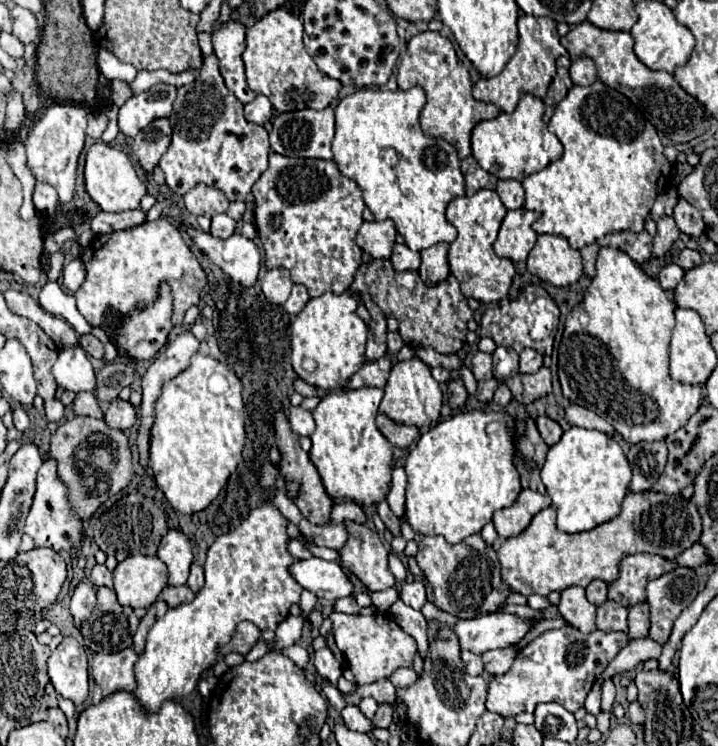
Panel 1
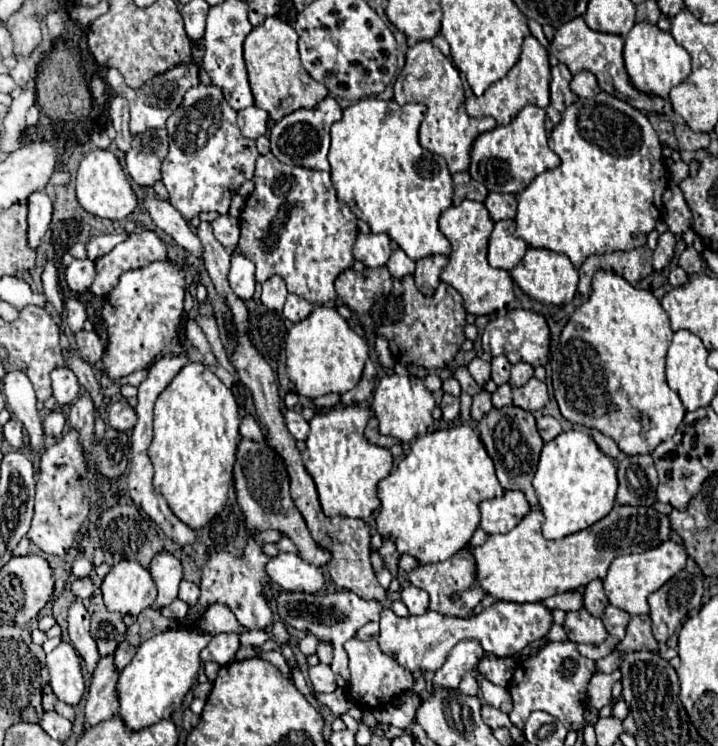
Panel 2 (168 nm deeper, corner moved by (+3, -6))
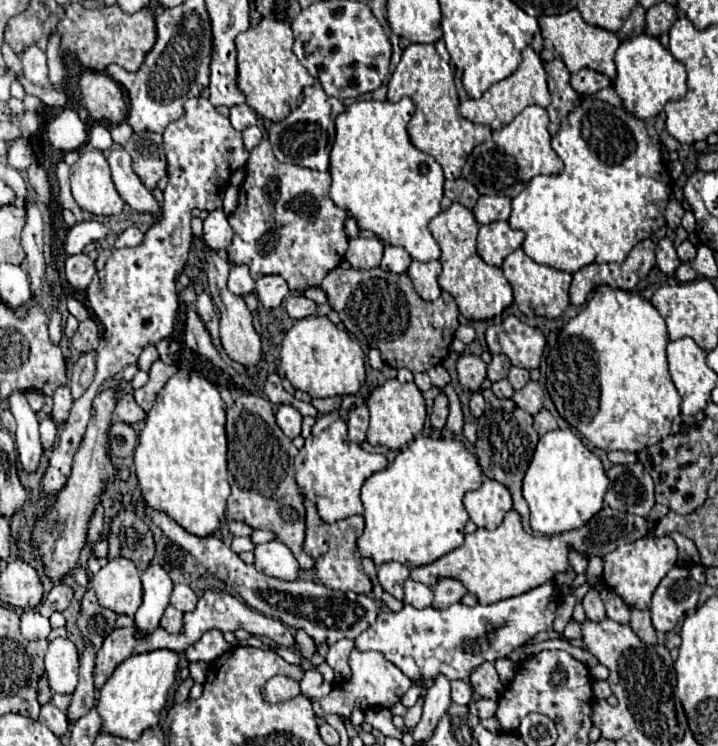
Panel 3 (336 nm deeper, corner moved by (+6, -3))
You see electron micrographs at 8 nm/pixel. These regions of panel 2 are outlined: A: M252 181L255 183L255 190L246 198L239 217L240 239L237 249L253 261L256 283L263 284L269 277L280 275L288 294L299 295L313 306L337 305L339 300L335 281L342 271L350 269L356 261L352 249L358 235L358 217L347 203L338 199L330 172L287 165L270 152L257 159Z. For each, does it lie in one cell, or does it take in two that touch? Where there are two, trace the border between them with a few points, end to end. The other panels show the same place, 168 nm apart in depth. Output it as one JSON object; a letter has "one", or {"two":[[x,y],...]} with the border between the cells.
{"A":"one"}

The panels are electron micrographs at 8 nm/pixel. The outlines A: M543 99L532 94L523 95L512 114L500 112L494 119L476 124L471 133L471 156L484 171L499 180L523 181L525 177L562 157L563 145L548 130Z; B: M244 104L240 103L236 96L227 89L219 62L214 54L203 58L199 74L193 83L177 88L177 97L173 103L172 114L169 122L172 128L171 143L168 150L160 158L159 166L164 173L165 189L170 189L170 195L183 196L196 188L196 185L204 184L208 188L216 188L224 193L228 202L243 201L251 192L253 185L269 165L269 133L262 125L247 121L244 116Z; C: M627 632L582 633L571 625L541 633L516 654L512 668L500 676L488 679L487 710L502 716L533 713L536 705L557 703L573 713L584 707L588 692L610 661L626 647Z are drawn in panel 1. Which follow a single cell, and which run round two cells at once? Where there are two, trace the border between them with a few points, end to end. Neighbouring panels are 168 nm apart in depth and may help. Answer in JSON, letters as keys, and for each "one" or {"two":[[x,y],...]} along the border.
{"A":"one","B":"one","C":"one"}

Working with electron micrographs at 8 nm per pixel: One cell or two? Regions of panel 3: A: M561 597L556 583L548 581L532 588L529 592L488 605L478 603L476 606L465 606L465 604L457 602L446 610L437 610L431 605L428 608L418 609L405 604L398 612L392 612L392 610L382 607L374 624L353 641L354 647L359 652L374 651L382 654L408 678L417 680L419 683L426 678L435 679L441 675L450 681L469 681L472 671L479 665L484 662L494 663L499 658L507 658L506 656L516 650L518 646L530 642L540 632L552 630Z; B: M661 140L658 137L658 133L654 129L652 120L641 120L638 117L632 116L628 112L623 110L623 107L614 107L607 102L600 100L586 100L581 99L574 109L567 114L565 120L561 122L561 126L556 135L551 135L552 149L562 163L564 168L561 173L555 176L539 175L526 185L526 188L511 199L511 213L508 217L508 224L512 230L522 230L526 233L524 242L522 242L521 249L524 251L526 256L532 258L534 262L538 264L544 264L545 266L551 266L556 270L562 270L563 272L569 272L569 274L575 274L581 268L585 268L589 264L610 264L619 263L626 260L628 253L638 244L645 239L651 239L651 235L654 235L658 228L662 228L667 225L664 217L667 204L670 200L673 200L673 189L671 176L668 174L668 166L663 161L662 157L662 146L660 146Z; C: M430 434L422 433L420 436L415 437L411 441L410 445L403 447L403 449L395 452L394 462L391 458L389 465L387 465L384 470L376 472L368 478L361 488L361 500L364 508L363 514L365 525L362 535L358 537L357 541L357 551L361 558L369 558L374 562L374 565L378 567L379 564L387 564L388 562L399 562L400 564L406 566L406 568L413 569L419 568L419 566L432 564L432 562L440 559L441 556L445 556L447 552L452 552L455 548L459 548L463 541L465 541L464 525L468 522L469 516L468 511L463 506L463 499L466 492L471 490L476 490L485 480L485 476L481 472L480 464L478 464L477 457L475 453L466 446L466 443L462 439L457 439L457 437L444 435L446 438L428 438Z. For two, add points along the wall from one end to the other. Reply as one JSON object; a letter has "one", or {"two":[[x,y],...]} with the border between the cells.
{"A":"one","B":"one","C":"one"}

